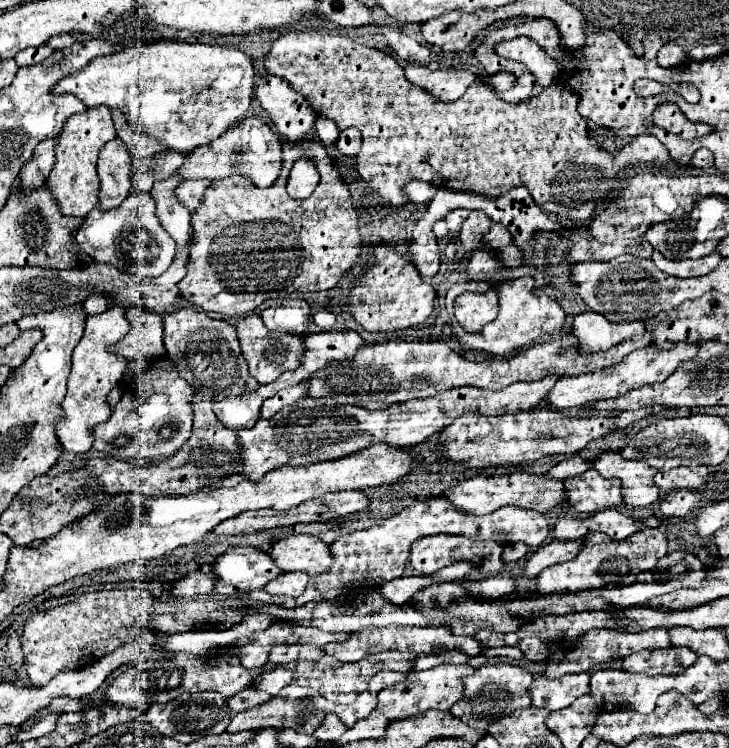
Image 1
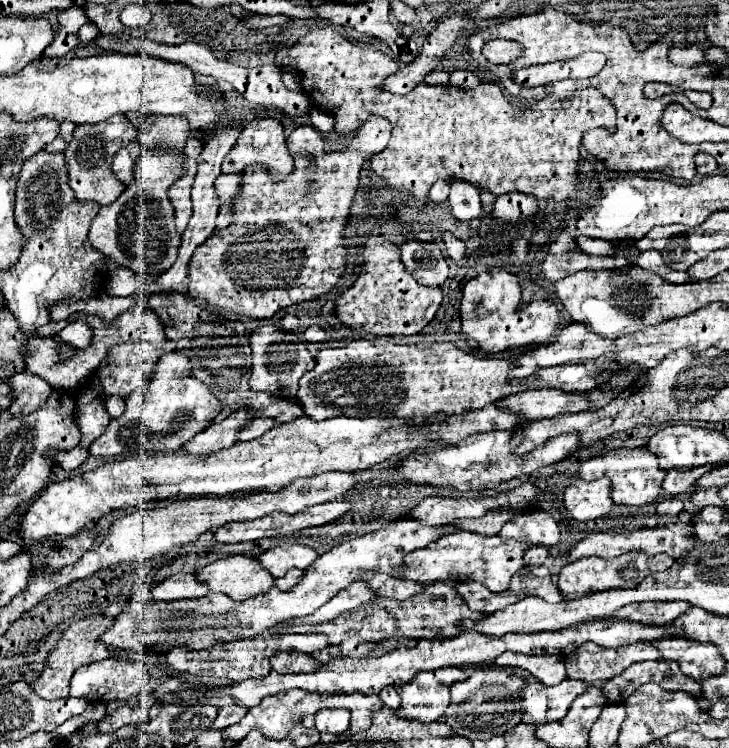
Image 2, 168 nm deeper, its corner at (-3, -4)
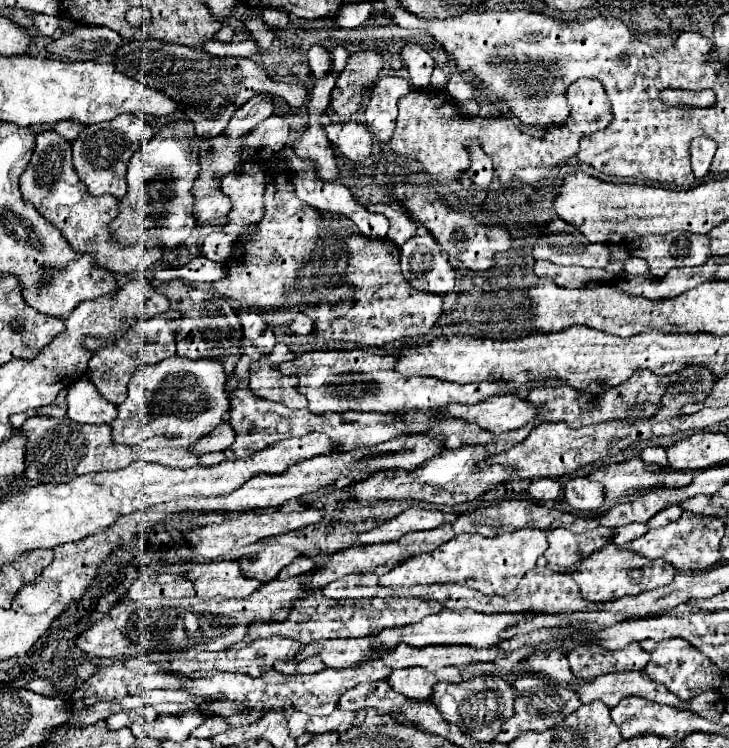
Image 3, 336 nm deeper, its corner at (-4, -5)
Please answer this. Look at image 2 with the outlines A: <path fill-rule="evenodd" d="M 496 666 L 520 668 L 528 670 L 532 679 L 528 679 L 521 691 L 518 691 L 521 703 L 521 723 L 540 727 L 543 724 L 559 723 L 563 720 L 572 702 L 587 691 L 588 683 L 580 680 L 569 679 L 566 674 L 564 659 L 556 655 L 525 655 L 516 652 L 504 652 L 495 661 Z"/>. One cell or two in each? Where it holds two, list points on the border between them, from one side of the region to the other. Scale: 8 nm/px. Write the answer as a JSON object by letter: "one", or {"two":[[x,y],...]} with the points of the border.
{"A":{"two":[[567,678],[555,685],[547,685],[536,678],[532,679]]}}

